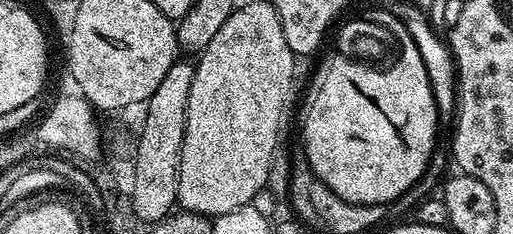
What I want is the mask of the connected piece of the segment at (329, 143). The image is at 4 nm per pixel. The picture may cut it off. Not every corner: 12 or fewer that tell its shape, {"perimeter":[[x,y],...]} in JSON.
{"perimeter":[[414,40],[316,74],[302,153],[342,200],[400,198],[432,158]]}

